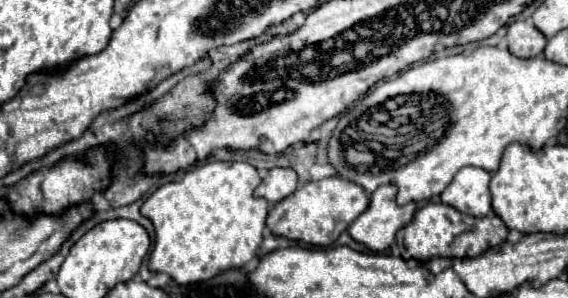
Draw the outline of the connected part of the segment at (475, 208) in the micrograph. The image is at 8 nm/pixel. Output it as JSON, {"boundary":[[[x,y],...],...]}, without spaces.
{"boundary":[[[463,167],[441,193],[441,201],[471,217],[485,217],[491,213],[489,181],[491,175],[485,169]]]}

